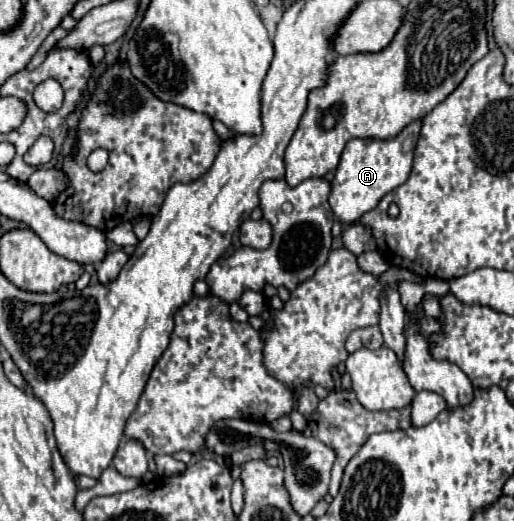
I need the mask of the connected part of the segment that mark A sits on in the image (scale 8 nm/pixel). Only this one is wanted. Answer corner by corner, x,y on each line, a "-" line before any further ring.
413,122
393,140
353,138
351,142
347,142
343,156
339,160
339,166
335,170
335,176
331,182
331,194
329,194
331,210
339,222
353,224
365,212
373,210
387,192
399,188
409,178
419,130
421,130
421,122

